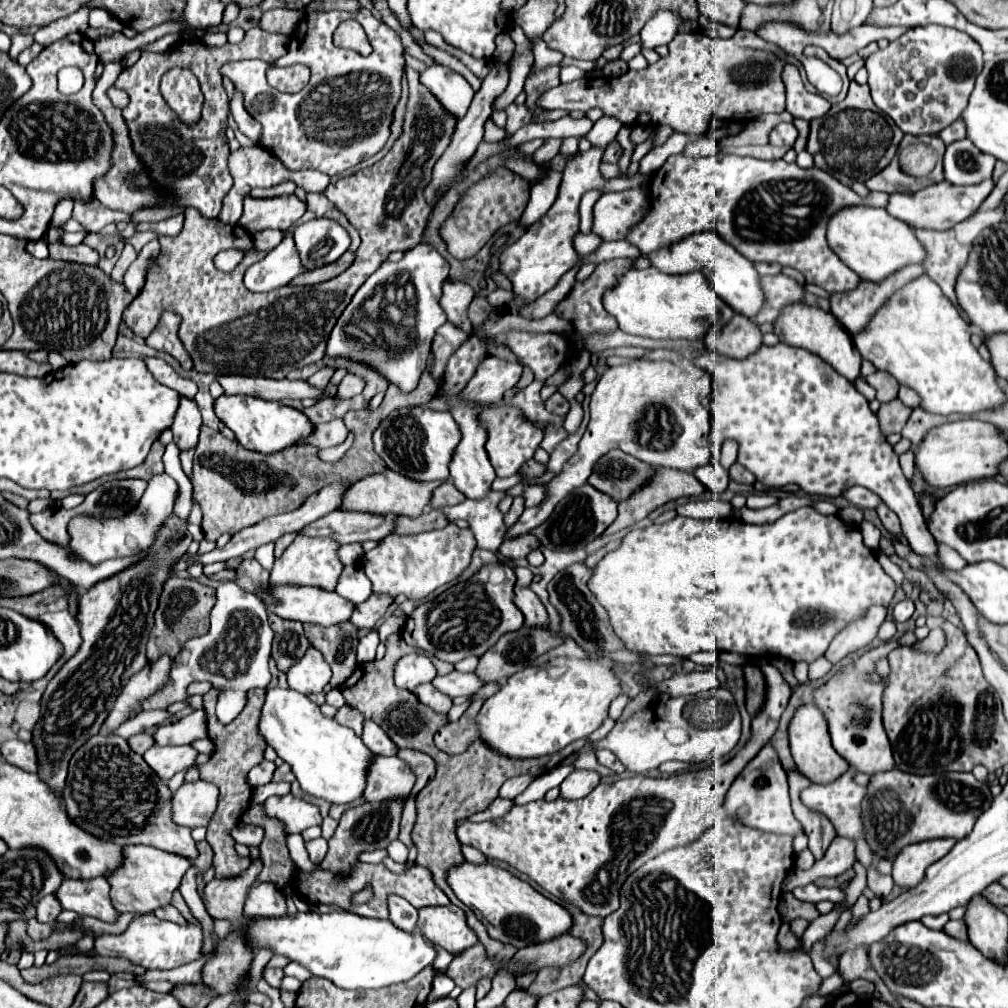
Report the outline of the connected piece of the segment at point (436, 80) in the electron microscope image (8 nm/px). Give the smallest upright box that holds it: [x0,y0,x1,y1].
[420,66,474,120]

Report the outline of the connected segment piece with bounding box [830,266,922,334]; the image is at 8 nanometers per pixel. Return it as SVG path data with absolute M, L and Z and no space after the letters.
M910 266L902 268L902 272L894 272L894 276L888 276L882 284L870 284L864 280L854 292L832 294L832 314L842 322L842 326L846 326L850 334L864 332L874 314L884 308L900 288L918 276L922 276L922 268Z

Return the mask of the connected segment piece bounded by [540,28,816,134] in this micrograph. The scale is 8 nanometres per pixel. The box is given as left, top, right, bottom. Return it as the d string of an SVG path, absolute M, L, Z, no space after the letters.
M738 28L728 40L712 38L704 32L686 32L674 36L668 50L668 56L648 64L644 70L628 70L616 78L584 76L570 84L558 84L542 94L540 104L546 110L564 108L570 112L600 108L604 116L618 118L626 126L666 124L676 132L704 134L714 116L722 120L748 122L760 114L784 112L786 86L782 82L782 70L786 64L794 64L802 74L806 90L816 92L816 88L806 80L802 64L794 56L786 54L780 46L762 40L750 30Z

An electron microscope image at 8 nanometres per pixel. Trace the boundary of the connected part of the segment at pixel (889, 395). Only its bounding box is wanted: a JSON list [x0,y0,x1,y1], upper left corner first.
[866,372,898,404]

